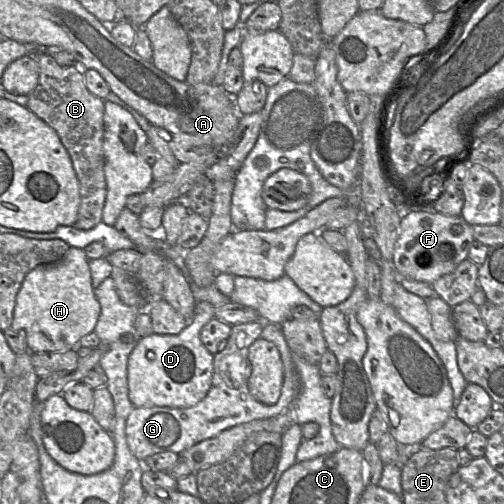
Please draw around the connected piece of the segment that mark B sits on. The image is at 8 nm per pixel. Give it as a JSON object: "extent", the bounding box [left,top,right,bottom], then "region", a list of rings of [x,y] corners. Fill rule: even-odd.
{"extent":[26,50,107,230],"region":[[[34,50],[29,55],[39,66],[39,80],[28,95],[26,106],[51,126],[68,151],[79,181],[80,205],[74,227],[88,230],[102,221],[107,195],[104,173],[104,101],[86,87],[79,66],[61,66],[47,50]]]}

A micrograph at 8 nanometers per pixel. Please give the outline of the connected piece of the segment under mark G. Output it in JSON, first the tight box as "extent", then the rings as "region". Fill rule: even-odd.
{"extent":[125,320,284,461],"region":[[[257,320],[257,321],[253,321],[253,322],[249,322],[249,323],[237,324],[237,325],[232,326],[231,333],[230,333],[230,336],[229,336],[226,344],[222,347],[222,349],[217,354],[214,355],[212,385],[211,385],[207,395],[197,405],[190,407],[190,408],[169,408],[169,407],[158,407],[158,406],[145,406],[145,407],[134,407],[133,408],[133,410],[131,411],[131,413],[127,419],[125,431],[126,431],[126,440],[127,440],[128,447],[130,449],[131,453],[138,460],[145,461],[148,457],[150,457],[154,454],[161,453],[161,452],[175,452],[177,454],[182,454],[185,450],[189,449],[190,447],[192,447],[192,446],[194,446],[202,441],[214,438],[215,436],[217,436],[221,432],[223,432],[227,429],[230,429],[234,426],[248,423],[248,422],[251,422],[254,420],[261,420],[261,419],[270,418],[270,417],[279,415],[279,414],[284,412],[284,409],[276,409],[276,404],[265,405],[263,403],[260,403],[250,394],[250,391],[248,388],[248,377],[251,374],[251,366],[248,363],[248,349],[249,349],[249,346],[256,339],[258,339],[261,336],[261,333],[262,333],[263,327],[264,327],[264,323],[269,323],[269,322]]]}

